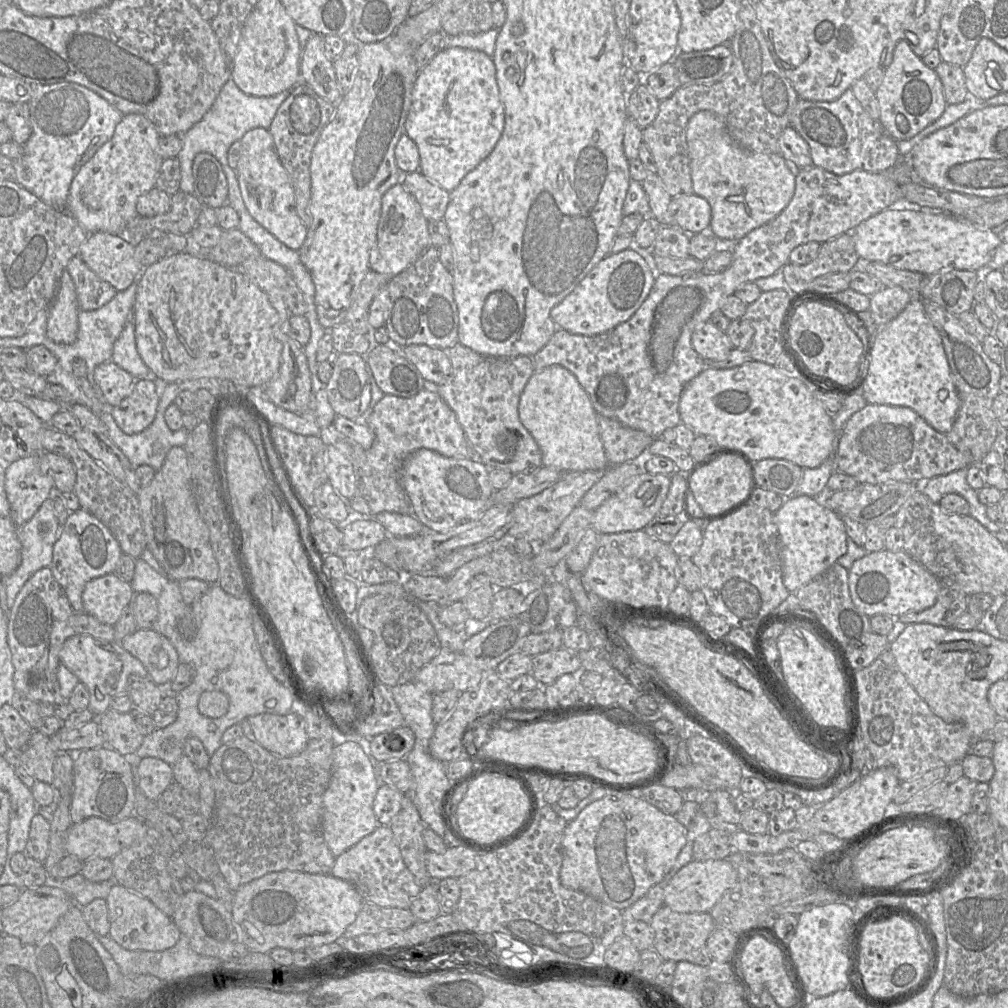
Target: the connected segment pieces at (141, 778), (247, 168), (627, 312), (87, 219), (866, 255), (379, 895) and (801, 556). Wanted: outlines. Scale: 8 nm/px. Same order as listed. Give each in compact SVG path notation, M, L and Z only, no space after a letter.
M144 757L134 769L134 795L136 784L147 798L156 801L173 781L173 766L158 758Z
M254 128L240 142L242 150L235 172L247 210L276 239L298 252L306 239L307 227L297 213L291 179L276 153L272 135L268 129Z
M631 247L609 253L580 281L574 290L551 309L557 324L573 334L593 336L608 332L627 321L648 297L657 272L646 253Z
M124 115L112 138L81 167L72 180L66 211L88 234L121 235L126 226L138 217L137 200L155 187L164 160L160 154L160 139L156 127L144 115Z
M886 209L861 222L853 231L855 250L862 263L879 262L899 270L909 270L925 276L947 270L986 271L994 250L1001 240L998 230L977 228L965 220L958 219L949 213L919 210Z
M379 825L373 833L336 857L331 875L347 881L357 889L363 901L379 907L409 909L422 889L406 867L389 825Z
M793 495L785 498L782 506L774 513L774 521L778 528L783 584L789 592L796 592L800 587L822 575L847 552L848 536L841 517L818 497Z

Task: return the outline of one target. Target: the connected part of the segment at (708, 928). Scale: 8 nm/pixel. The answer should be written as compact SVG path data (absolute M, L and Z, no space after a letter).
M663 905L649 923L654 933L653 949L664 961L688 961L703 967L708 967L712 958L707 950L707 939L716 928L709 912L679 913Z

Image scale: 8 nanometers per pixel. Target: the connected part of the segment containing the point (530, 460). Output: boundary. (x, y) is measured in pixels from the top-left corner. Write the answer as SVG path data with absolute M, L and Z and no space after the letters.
M459 342L448 349L442 349L442 350L446 351L451 361L451 373L445 383L438 386L428 386L428 387L433 388L456 414L458 422L460 423L465 433L467 441L470 444L474 454L476 455L477 460L474 460L474 461L480 461L484 463L488 468L500 468L500 469L508 470L513 475L524 472L524 471L531 471L532 469L538 469L539 467L541 467L543 465L541 449L539 445L537 444L536 440L531 435L531 433L525 428L525 426L520 421L519 412L518 412L521 394L527 382L529 381L529 379L535 372L532 356L524 356L524 355L515 356L515 357L487 356L487 355L483 355L483 354L475 352L472 349L465 347Z

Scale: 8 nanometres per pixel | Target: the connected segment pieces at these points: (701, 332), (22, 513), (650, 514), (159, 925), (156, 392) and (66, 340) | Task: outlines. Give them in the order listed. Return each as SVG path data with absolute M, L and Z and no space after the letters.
M709 322L697 326L691 342L695 351L705 361L724 361L734 349L726 332Z
M41 452L18 459L5 469L5 492L17 527L56 493L52 471Z
M646 472L632 477L594 511L592 528L599 534L643 530L658 515L671 484L670 476Z
M116 883L111 888L106 902L110 923L109 935L123 948L134 951L163 951L179 941L181 932L172 918L149 899Z
M157 379L136 380L131 393L118 406L109 407L115 422L124 433L137 434L152 424L160 401L160 389Z
M65 269L59 287L49 306L47 336L59 344L72 344L78 333L78 313L80 311L73 280Z

